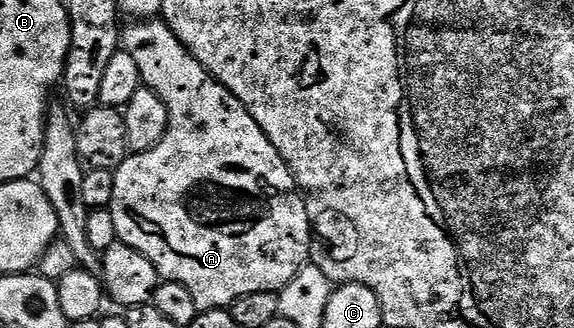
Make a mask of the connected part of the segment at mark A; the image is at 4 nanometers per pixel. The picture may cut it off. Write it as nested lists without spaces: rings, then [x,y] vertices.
[[[150,18],[129,22],[127,26],[124,25],[120,47],[127,54],[131,54],[131,58],[135,58],[135,66],[139,66],[142,85],[150,88],[155,94],[159,94],[159,98],[167,106],[169,129],[165,131],[163,138],[154,148],[126,156],[125,161],[114,171],[115,194],[111,198],[108,209],[111,218],[115,218],[118,241],[139,250],[139,254],[146,256],[155,266],[158,277],[162,281],[170,280],[171,282],[179,282],[179,286],[187,286],[191,298],[195,298],[195,306],[201,312],[210,312],[212,308],[228,309],[239,298],[243,298],[243,294],[280,293],[299,274],[311,256],[309,215],[305,209],[305,198],[301,195],[291,170],[285,165],[283,158],[275,150],[275,146],[271,146],[271,142],[267,138],[267,134],[263,134],[259,122],[255,122],[255,118],[251,118],[251,114],[245,109],[243,102],[239,102],[239,98],[235,98],[235,94],[231,94],[231,90],[227,90],[219,83],[181,45],[179,38],[175,38],[175,34],[169,29],[169,25],[165,23],[164,19]]]

